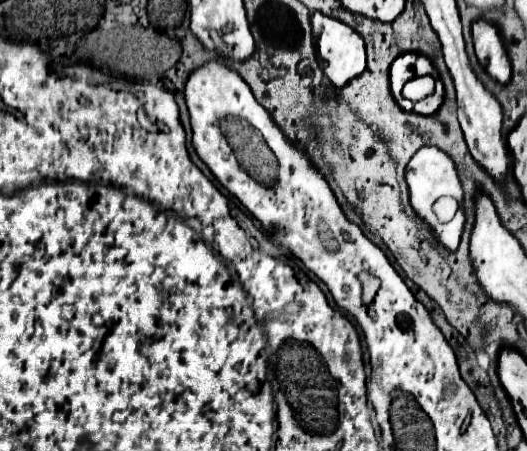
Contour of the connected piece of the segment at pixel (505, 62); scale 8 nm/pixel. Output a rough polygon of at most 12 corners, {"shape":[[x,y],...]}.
{"shape":[[491,21],[473,23],[475,53],[495,81],[511,79],[509,55]]}

